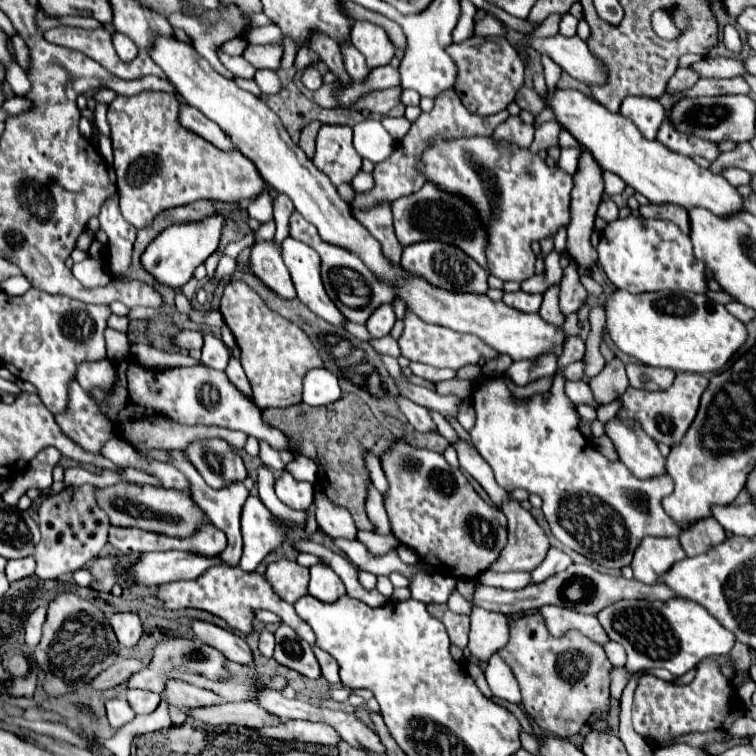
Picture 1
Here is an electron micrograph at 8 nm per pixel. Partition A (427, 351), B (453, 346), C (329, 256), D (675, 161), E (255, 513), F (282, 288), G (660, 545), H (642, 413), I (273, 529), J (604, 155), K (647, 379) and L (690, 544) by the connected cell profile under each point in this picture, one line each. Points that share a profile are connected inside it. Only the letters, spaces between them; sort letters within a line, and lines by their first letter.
A B
C
D J
E I
F
G
H
K
L

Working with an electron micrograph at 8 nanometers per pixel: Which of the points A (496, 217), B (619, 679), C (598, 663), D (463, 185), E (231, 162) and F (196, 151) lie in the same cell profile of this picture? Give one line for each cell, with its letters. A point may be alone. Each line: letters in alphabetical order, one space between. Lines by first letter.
A D
B
C
E F

